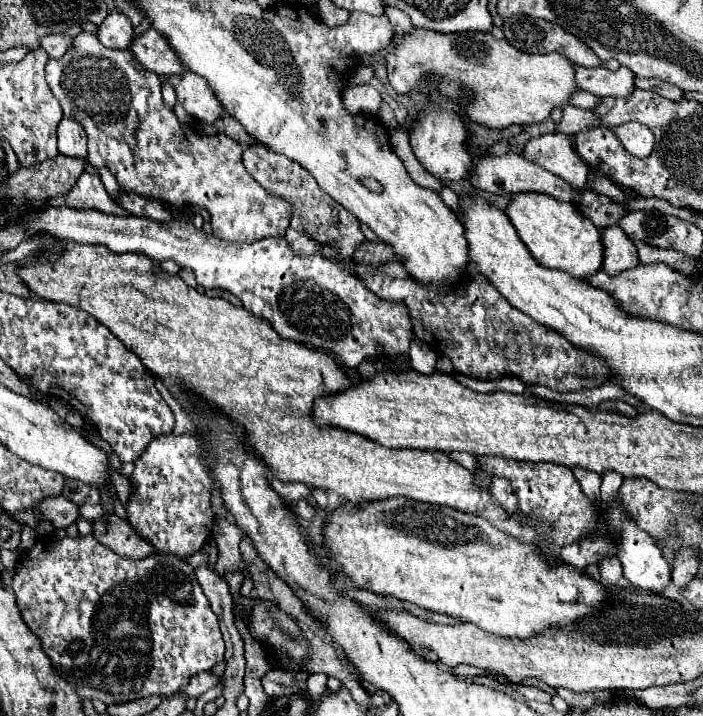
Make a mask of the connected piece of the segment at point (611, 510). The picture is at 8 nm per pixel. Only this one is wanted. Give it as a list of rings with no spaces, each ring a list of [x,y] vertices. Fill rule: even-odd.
[[[605,471],[601,481],[603,481],[601,483],[601,505],[605,509],[605,521],[607,521],[607,527],[611,531],[617,531],[613,535],[619,535],[619,539],[617,539],[617,543],[619,543],[617,545],[619,547],[617,557],[619,557],[619,561],[623,565],[623,577],[631,585],[635,585],[639,589],[649,589],[649,591],[659,593],[663,587],[667,587],[671,583],[671,567],[669,567],[667,559],[663,557],[661,549],[655,543],[655,539],[651,539],[645,531],[641,531],[633,523],[633,519],[629,515],[625,515],[625,511],[621,509],[621,503],[617,501],[617,491],[619,491],[619,485],[623,483],[623,477],[619,473],[615,473],[615,471]]]

